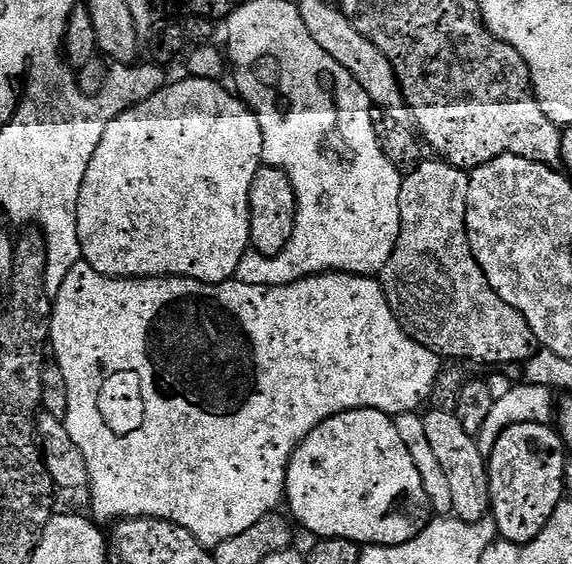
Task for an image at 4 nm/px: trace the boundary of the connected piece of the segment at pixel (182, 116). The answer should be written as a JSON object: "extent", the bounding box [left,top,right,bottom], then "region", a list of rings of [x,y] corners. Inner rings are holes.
{"extent":[78,77,262,283],"region":[[[183,77],[177,83],[169,82],[149,100],[134,105],[128,111],[115,115],[94,149],[94,157],[86,169],[82,189],[78,193],[78,241],[83,262],[89,263],[98,273],[109,275],[111,279],[158,279],[175,277],[193,279],[203,283],[226,283],[235,276],[238,261],[249,254],[250,237],[250,185],[262,165],[262,129],[258,117],[249,109],[239,94],[227,91],[223,82],[214,79],[194,79]]]}

